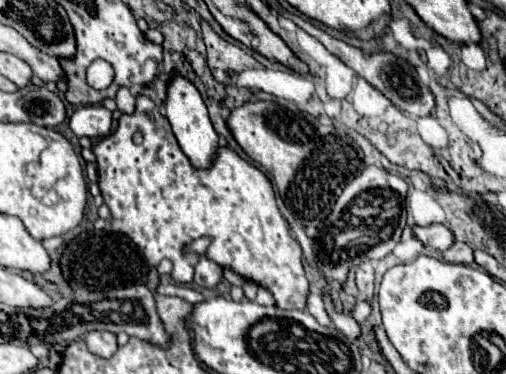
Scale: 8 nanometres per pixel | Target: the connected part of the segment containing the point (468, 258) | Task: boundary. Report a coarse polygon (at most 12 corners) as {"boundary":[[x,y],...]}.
{"boundary":[[454,242],[444,260],[456,264],[474,264],[470,244]]}

